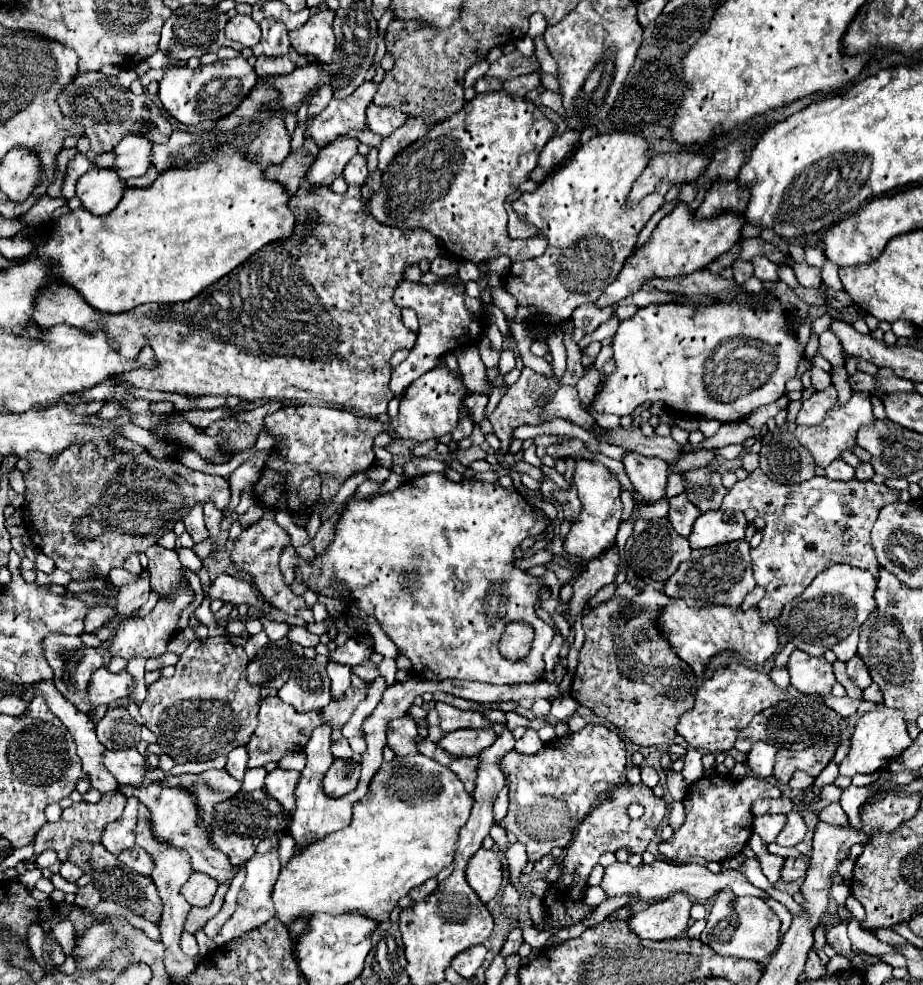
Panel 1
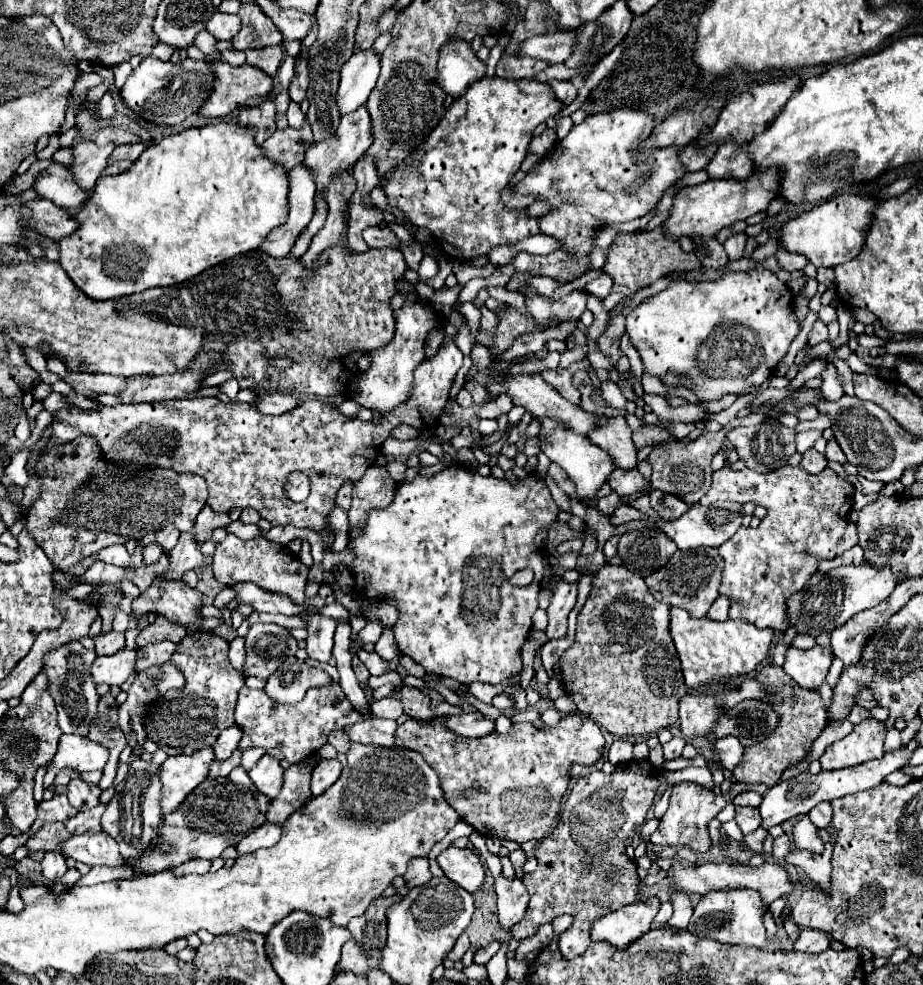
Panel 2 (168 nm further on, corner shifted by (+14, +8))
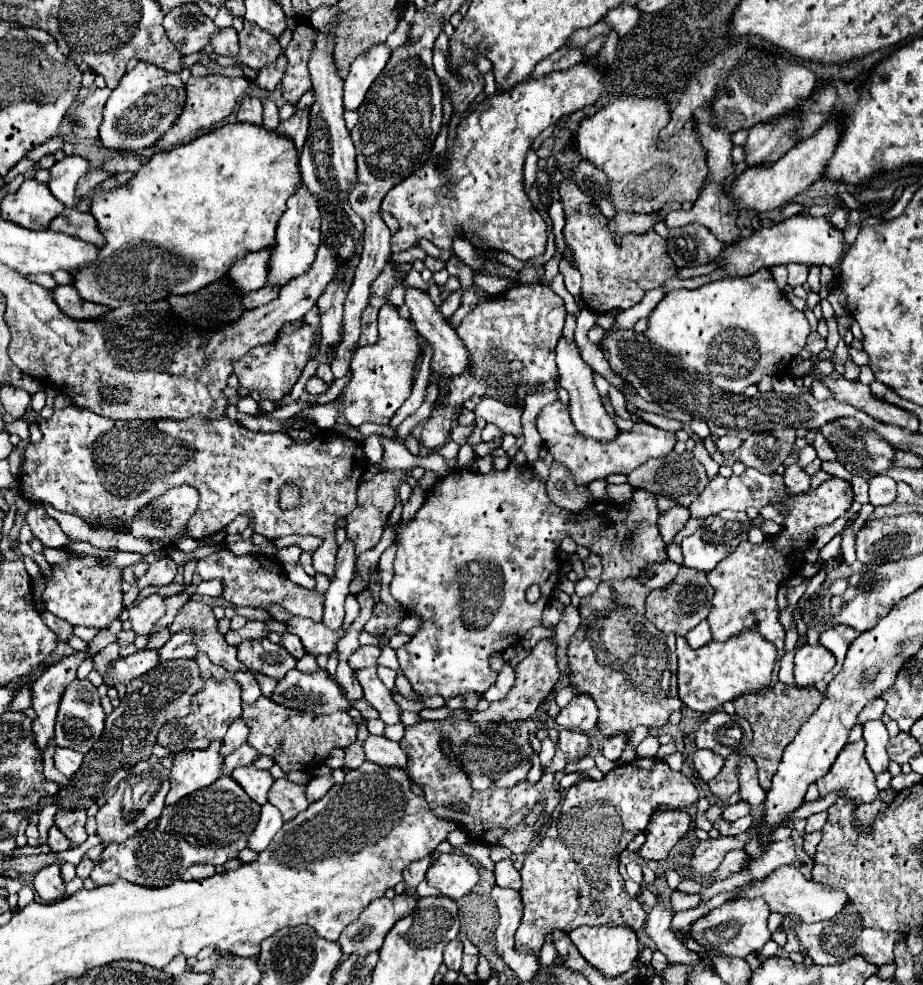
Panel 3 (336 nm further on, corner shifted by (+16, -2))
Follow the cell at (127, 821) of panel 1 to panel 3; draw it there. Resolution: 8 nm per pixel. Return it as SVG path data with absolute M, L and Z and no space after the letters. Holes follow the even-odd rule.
M52 826L48 832L48 846L52 852L62 852L62 850L72 848L72 844L68 844L68 838L56 826Z

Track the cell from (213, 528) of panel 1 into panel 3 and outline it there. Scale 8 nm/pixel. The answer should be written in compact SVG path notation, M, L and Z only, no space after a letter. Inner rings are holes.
M154 592L150 594L148 598L136 602L134 606L128 608L130 612L130 624L132 624L132 630L140 636L150 636L156 622L166 614L166 596Z

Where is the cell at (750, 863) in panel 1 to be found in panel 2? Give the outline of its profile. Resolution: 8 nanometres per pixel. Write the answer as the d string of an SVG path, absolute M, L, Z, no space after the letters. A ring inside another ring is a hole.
M736 808L736 816L734 816L738 828L744 834L752 834L758 826L760 826L760 814L758 808Z

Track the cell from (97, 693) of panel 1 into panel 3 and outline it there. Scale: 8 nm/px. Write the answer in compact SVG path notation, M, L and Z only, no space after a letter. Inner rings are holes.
M140 650L128 658L116 658L108 666L108 678L112 680L112 684L128 684L136 676L150 672L156 664L158 664L156 650Z

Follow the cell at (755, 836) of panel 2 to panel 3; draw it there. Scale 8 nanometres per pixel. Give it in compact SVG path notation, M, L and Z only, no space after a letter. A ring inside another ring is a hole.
M732 850L732 852L726 854L726 858L718 866L718 870L712 874L712 878L714 880L724 880L724 878L732 876L734 872L742 870L746 864L748 864L748 852L744 852L744 850Z

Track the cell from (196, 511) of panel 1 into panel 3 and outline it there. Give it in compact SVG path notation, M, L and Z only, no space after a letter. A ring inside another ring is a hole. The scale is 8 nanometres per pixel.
M162 556L156 562L148 564L148 572L142 578L138 578L138 586L140 586L140 590L150 584L152 586L166 586L174 580L176 572L178 572L178 564L170 556Z

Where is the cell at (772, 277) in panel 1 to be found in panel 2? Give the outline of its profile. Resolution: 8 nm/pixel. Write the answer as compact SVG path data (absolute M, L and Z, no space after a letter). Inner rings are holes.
M734 234L734 236L728 236L726 242L724 242L724 248L726 248L728 258L730 258L730 260L742 258L744 244L746 244L746 234Z

